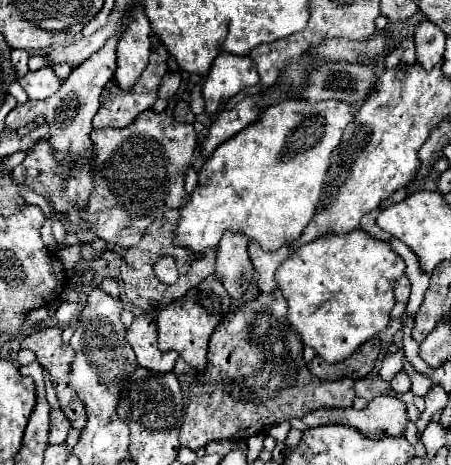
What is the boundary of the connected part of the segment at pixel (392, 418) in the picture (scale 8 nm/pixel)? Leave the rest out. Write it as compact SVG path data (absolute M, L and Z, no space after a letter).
M377 396L363 410L317 408L305 414L301 420L307 428L315 428L323 424L347 424L361 430L369 438L401 436L407 426L405 404L399 398L391 398L391 396Z

